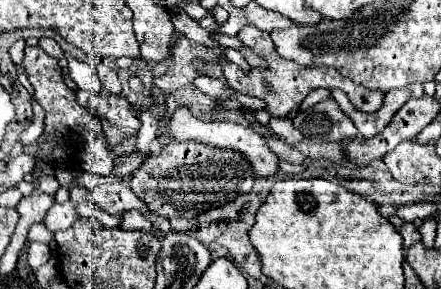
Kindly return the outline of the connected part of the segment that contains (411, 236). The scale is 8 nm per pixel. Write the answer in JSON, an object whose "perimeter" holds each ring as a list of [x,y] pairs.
{"perimeter":[[[391,215],[389,217],[389,221],[399,229],[399,233],[401,233],[401,237],[403,237],[403,245],[405,245],[405,249],[407,247],[411,247],[413,243],[417,243],[417,241],[421,241],[421,235],[419,235],[419,229],[413,225],[413,223],[409,223],[409,221],[403,221],[403,219],[399,219],[397,215]]]}

